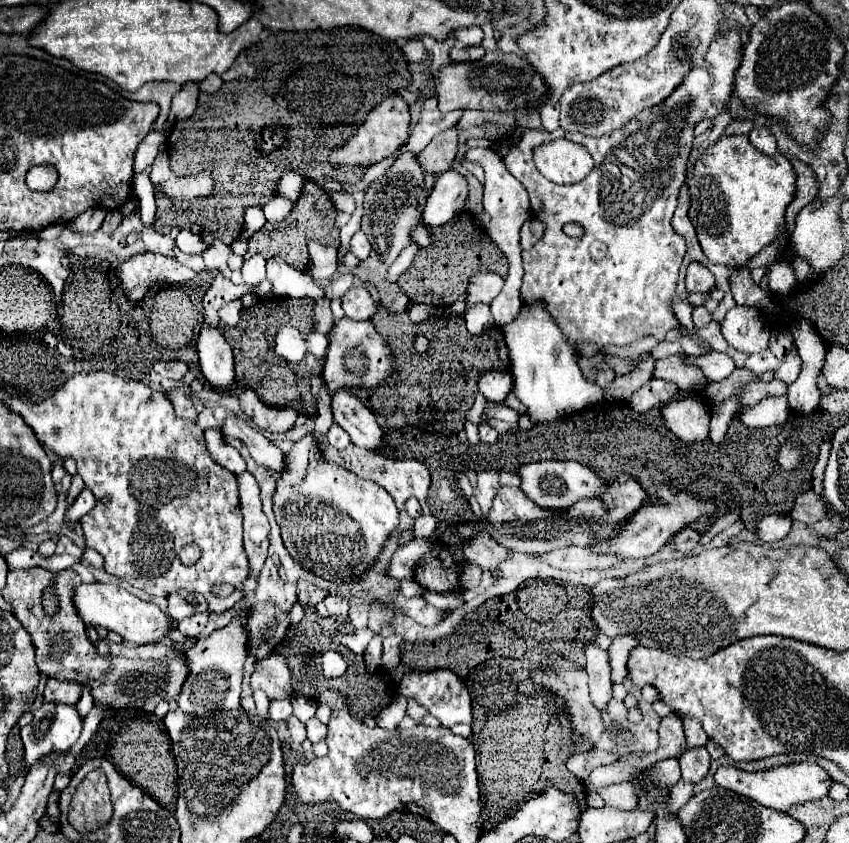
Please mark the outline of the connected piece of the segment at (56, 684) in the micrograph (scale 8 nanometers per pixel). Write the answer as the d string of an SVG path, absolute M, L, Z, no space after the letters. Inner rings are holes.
M48 679L44 689L44 703L62 703L76 705L82 695L82 687L78 683L64 683L58 679Z

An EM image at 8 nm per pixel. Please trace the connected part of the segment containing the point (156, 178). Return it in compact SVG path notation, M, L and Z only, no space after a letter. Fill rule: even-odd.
M168 157L154 159L150 179L154 185L160 185L168 197L172 197L176 201L194 201L198 197L208 197L214 189L210 171L202 171L198 175L180 179L168 169Z

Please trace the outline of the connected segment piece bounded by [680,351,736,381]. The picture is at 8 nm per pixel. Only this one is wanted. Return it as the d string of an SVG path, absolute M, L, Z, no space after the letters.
M710 351L706 355L688 355L688 353L680 353L680 355L686 365L698 367L708 381L722 381L736 369L734 361L724 353Z

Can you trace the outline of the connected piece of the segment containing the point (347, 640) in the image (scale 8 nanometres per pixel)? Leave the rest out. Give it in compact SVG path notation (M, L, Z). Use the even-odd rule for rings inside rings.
M362 627L362 629L354 629L352 633L342 633L342 631L334 631L331 634L331 641L336 647L344 647L356 655L362 655L368 641L374 637L374 631L370 631L368 627Z

